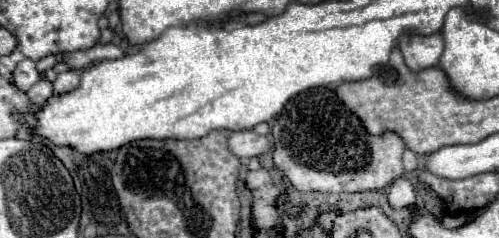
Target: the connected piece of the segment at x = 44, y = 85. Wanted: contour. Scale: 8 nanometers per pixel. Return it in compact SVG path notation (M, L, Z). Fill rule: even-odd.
M42 77L38 83L34 83L34 85L30 87L30 91L28 91L26 95L28 95L28 99L30 99L34 105L42 107L44 101L52 95L52 83Z

